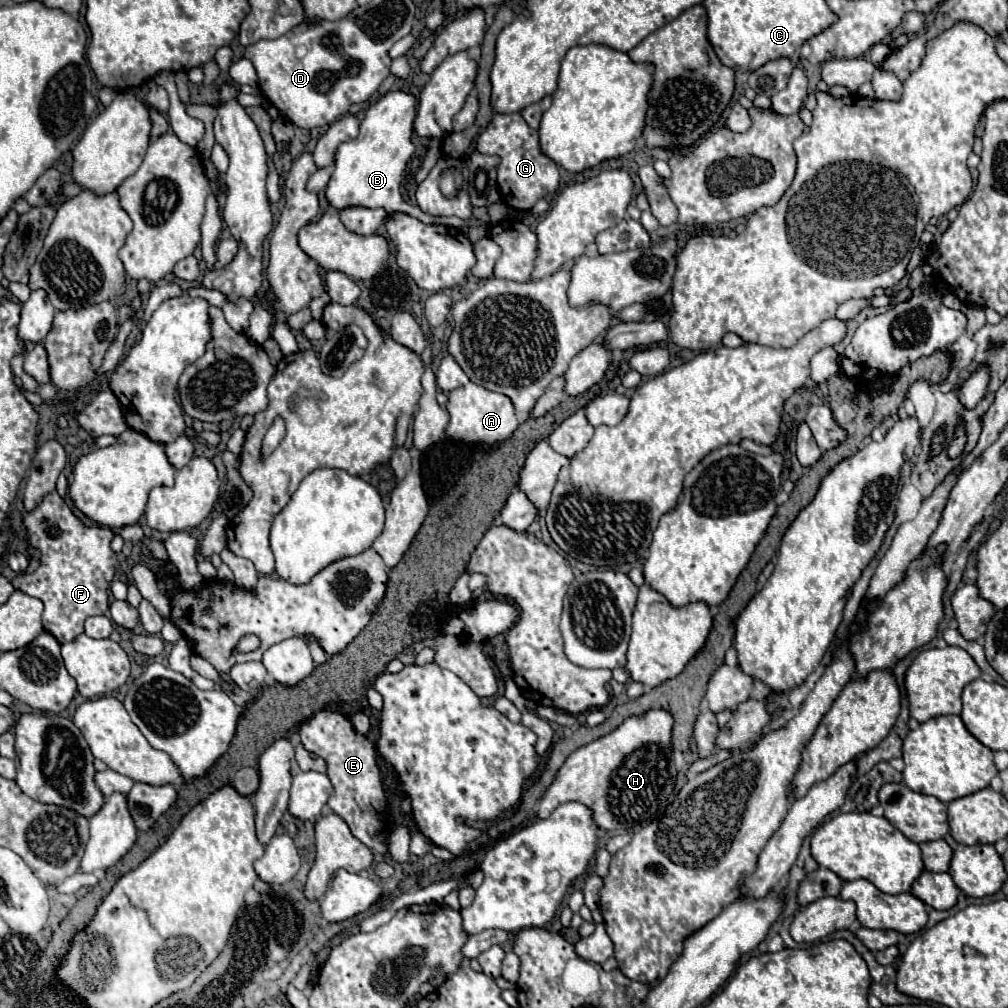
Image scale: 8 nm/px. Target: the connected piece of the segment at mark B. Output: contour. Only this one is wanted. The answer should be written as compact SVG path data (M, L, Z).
M391 91L371 105L361 121L361 131L353 141L347 141L335 151L335 171L327 183L325 197L337 211L347 207L383 207L387 213L407 213L427 225L441 224L461 229L465 222L458 217L435 217L423 213L416 205L409 205L401 197L401 181L407 161L411 159L415 145L411 143L415 97L403 91Z

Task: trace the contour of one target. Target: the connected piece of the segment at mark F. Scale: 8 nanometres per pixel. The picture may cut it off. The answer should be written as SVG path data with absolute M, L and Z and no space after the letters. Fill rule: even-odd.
M53 491L31 511L23 515L23 523L27 529L29 543L39 547L43 553L41 565L33 573L19 573L11 583L17 591L23 591L31 597L43 601L43 629L51 633L61 645L73 641L77 635L83 633L83 623L91 615L103 615L109 609L109 587L117 567L117 555L111 549L111 539L115 533L109 527L85 527L69 509L69 505Z

